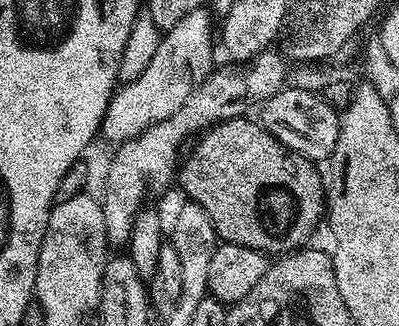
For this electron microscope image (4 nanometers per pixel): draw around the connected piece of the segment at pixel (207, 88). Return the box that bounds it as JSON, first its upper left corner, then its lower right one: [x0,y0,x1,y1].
[100,51,287,248]

